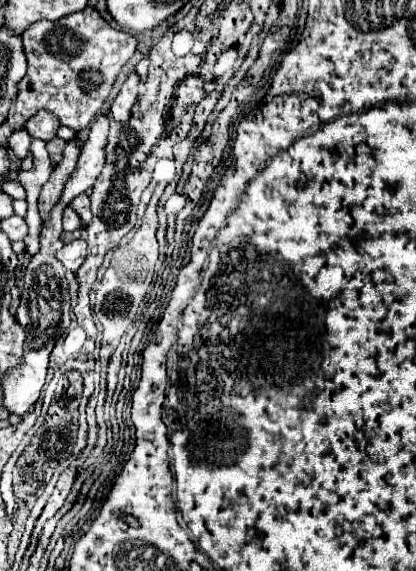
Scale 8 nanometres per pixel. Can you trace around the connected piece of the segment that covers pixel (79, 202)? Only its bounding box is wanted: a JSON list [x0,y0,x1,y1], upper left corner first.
[72,194,92,226]

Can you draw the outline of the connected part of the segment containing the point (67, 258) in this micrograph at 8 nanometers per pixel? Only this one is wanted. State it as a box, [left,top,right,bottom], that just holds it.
[56,238,86,272]

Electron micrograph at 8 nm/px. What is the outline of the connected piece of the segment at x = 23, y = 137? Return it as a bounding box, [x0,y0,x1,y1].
[8,128,30,158]

